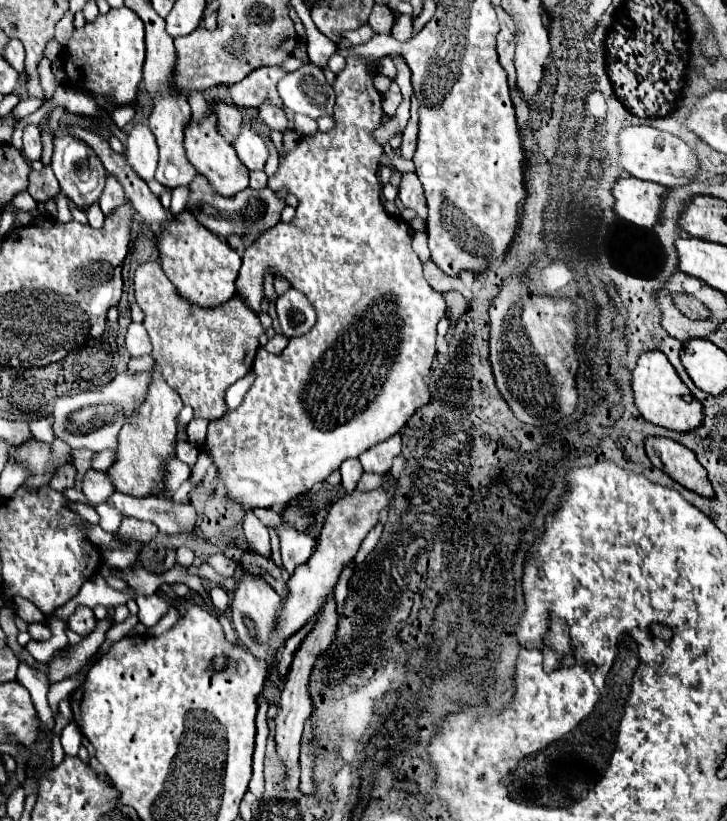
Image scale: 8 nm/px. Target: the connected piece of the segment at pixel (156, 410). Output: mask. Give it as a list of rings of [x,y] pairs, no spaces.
[[[157,365],[149,369],[149,387],[145,401],[131,413],[125,427],[119,433],[119,461],[113,463],[105,473],[117,491],[145,497],[151,493],[163,493],[165,487],[161,483],[161,459],[175,451],[175,435],[177,435],[177,415],[183,403],[179,393],[167,385]]]

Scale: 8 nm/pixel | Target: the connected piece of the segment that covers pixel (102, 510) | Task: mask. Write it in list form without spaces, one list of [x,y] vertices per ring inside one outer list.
[[[107,503],[97,505],[95,511],[99,513],[99,523],[101,523],[101,527],[103,527],[105,531],[115,533],[115,531],[119,529],[119,523],[121,523],[121,519],[123,519],[123,515],[121,515],[119,511],[113,511],[113,507],[109,507]]]

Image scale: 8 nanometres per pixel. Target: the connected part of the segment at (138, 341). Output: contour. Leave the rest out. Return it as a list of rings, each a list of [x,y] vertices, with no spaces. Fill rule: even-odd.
[[[131,322],[125,335],[125,347],[131,357],[141,357],[151,353],[152,344],[143,323]]]

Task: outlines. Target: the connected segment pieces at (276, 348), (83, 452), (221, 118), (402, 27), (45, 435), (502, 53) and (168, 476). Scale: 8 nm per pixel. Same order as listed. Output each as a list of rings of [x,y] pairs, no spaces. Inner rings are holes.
[[[277,333],[275,337],[269,339],[269,343],[265,345],[265,349],[269,349],[269,353],[281,353],[281,351],[287,347],[287,341],[289,341],[289,339],[287,339],[285,335],[279,335],[279,333]]]
[[[77,449],[77,450],[72,450],[72,455],[75,459],[75,463],[73,464],[77,471],[74,487],[78,490],[81,490],[83,476],[90,468],[89,467],[90,461],[94,453],[92,451],[89,451],[88,449]]]
[[[221,97],[213,99],[213,109],[217,115],[217,127],[219,133],[231,143],[237,137],[237,131],[241,129],[241,113],[235,105],[229,105],[221,101]]]
[[[413,13],[411,15],[401,15],[395,19],[393,23],[393,29],[391,29],[391,35],[397,39],[397,41],[409,41],[411,39],[411,23],[413,23]]]
[[[37,419],[37,421],[31,421],[31,423],[29,423],[29,429],[31,429],[33,437],[35,437],[35,439],[39,439],[39,441],[51,443],[51,441],[55,439],[49,419]]]
[[[501,7],[495,9],[497,19],[499,19],[499,33],[497,33],[497,53],[499,53],[499,63],[509,75],[509,87],[517,87],[517,77],[515,77],[515,67],[513,67],[513,21]]]
[[[175,455],[171,459],[167,459],[165,463],[165,485],[167,485],[167,493],[165,493],[165,499],[171,499],[173,493],[181,487],[181,483],[185,479],[189,479],[189,473],[191,473],[191,467],[185,465],[183,461],[179,461]]]

